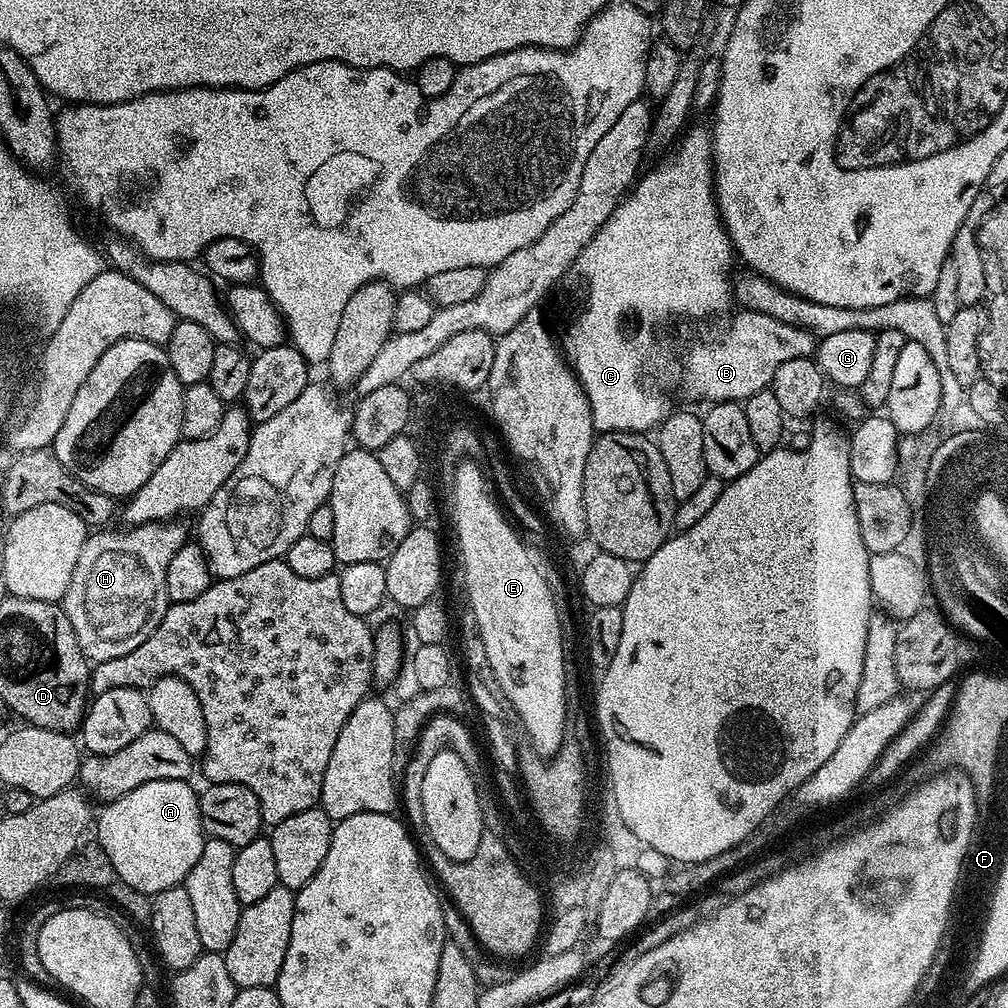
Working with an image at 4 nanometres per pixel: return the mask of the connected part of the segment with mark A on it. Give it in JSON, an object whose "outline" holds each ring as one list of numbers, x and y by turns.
{"outline":[[188,780,146,782,122,798,105,803,101,812,99,809,94,820,94,840,102,846,102,850,106,850,106,858,110,858,119,883,134,886,134,890,139,892,155,894,183,885,190,870,194,870,194,862,198,862,202,854,206,833,200,821,200,798,197,789,192,789,190,785]]}

